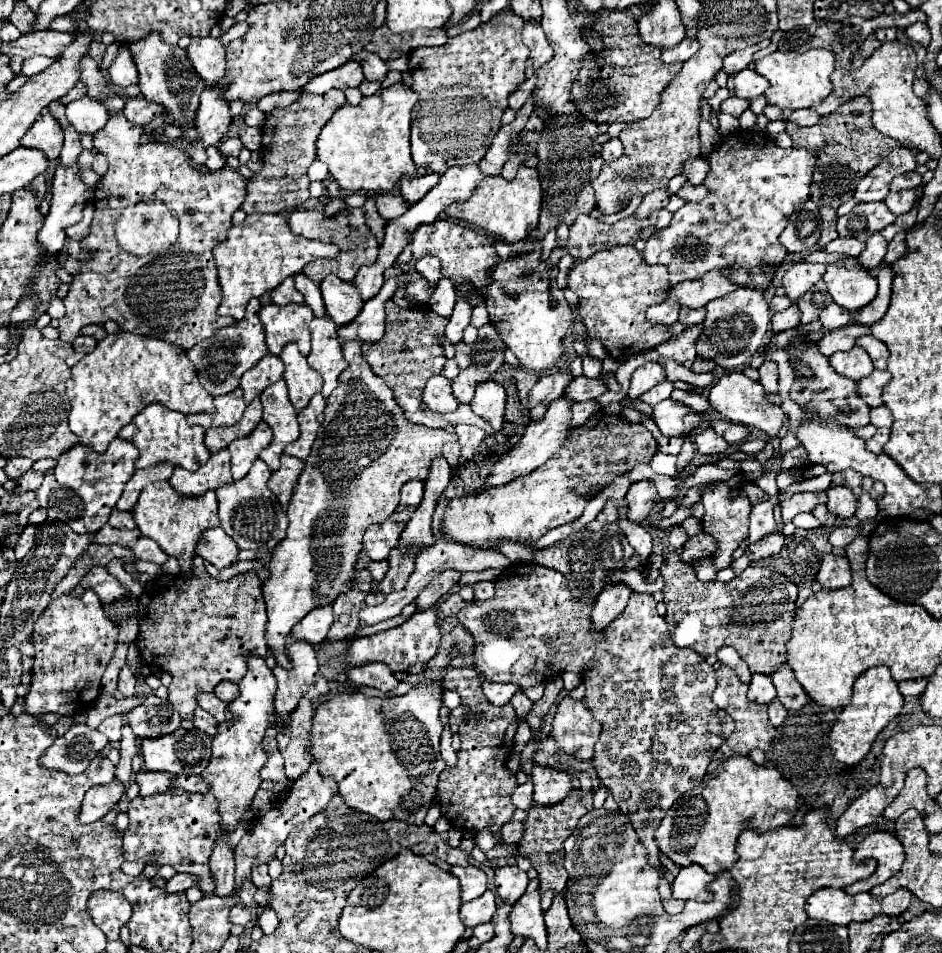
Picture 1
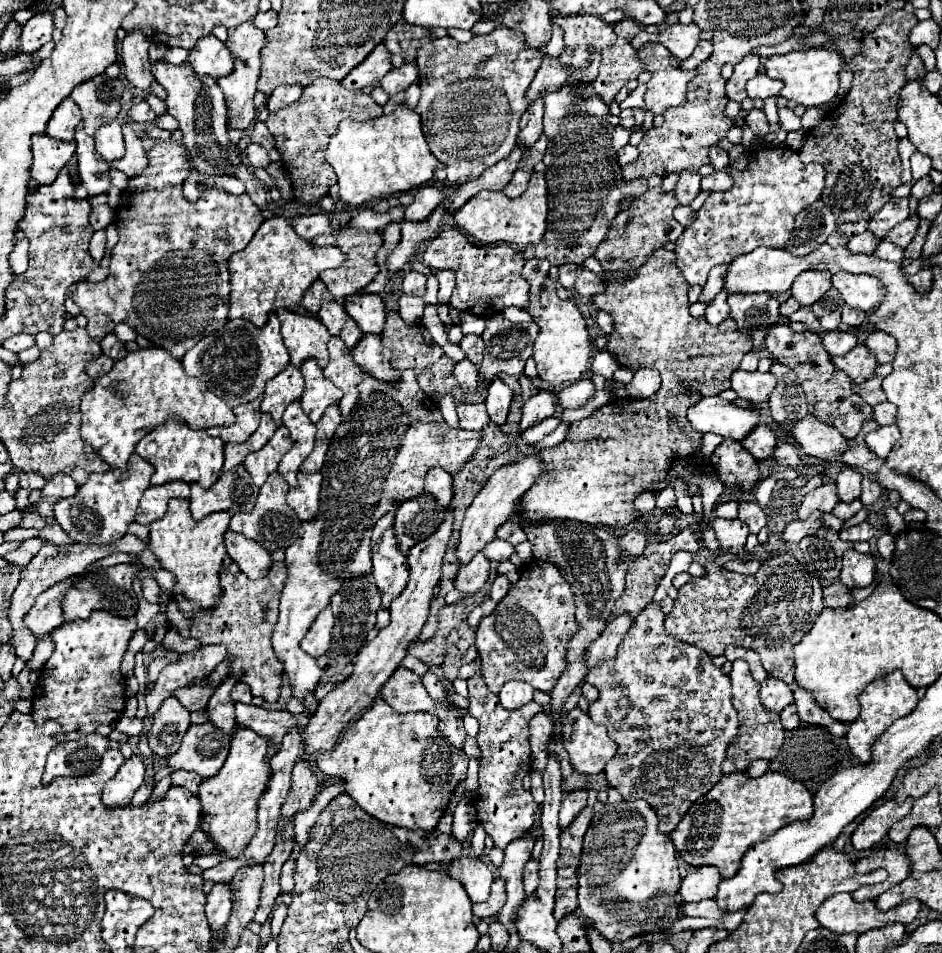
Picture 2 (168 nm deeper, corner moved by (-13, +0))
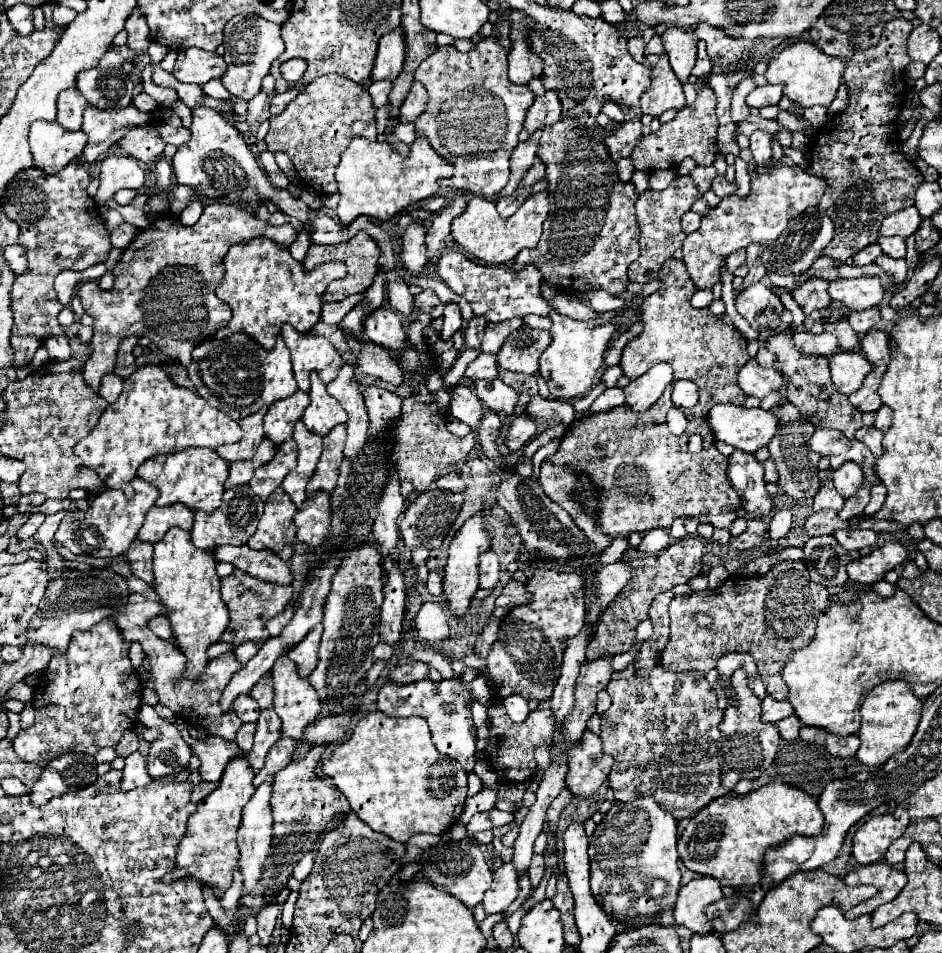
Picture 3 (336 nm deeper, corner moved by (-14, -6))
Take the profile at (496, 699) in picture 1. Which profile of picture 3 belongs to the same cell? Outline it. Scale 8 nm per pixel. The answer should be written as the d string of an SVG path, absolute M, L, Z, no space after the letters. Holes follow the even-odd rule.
M512 694L510 698L506 698L504 700L504 708L506 708L506 712L508 712L508 716L514 720L514 722L524 722L526 720L526 716L528 716L528 700L526 698L522 698L522 696L516 696L516 694Z

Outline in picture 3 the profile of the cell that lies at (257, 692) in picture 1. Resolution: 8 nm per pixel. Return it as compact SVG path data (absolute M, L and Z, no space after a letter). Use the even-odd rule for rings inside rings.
M246 758L232 760L224 770L220 786L210 796L206 796L198 804L198 810L188 818L188 834L178 846L176 868L188 870L188 878L196 880L200 886L218 888L226 892L232 884L232 868L240 858L240 850L236 844L236 830L240 828L242 808L256 790L252 786L252 778L254 774Z

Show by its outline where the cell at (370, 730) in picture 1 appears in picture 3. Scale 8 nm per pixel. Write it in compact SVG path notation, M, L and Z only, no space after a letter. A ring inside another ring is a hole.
M370 712L358 720L350 738L322 758L322 770L334 780L336 788L348 798L354 814L372 830L388 834L396 842L406 842L414 834L426 832L440 836L458 822L466 800L466 774L456 760L440 754L432 744L424 718L396 718Z

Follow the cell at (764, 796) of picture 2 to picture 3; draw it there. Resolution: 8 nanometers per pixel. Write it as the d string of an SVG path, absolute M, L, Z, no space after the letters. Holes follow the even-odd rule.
M782 782L766 784L746 796L726 794L702 808L678 840L684 866L702 876L720 880L722 886L754 886L762 878L764 852L792 836L816 836L822 830L822 812L816 798Z

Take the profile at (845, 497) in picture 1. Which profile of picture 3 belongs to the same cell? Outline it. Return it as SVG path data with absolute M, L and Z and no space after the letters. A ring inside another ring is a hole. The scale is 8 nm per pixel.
M844 462L840 468L834 470L834 476L832 476L832 482L836 486L836 490L844 496L844 498L850 498L858 492L858 488L862 486L864 482L864 472L862 468L856 464L856 462Z

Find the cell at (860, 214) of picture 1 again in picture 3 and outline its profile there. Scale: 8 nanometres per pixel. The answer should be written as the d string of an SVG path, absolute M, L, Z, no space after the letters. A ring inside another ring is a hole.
M916 206L904 208L904 210L884 218L884 222L880 226L880 236L902 236L902 238L908 238L918 230L920 222L922 222L922 218L920 218Z

